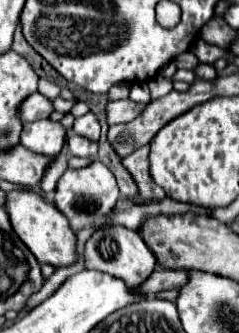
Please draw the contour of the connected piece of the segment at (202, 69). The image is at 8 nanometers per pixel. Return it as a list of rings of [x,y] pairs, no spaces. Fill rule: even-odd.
[[[199,63],[193,73],[197,75],[197,79],[209,79],[209,81],[215,81],[219,77],[219,73],[215,71],[213,65],[207,65],[207,63]]]

